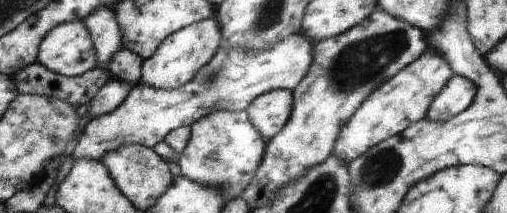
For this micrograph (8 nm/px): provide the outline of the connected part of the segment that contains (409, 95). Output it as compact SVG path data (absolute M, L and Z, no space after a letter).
M426 50L415 62L388 78L359 105L355 114L340 130L332 154L350 163L377 143L398 135L411 123L426 118L432 100L452 76L454 73L449 63L440 54Z

